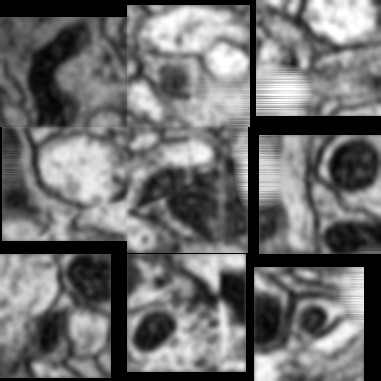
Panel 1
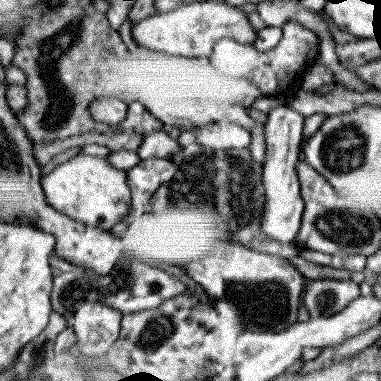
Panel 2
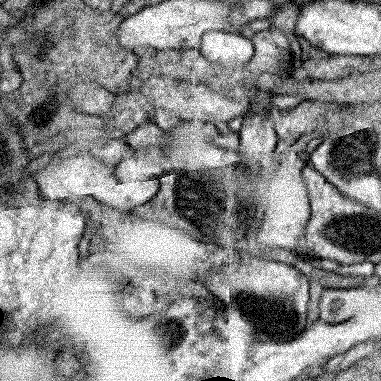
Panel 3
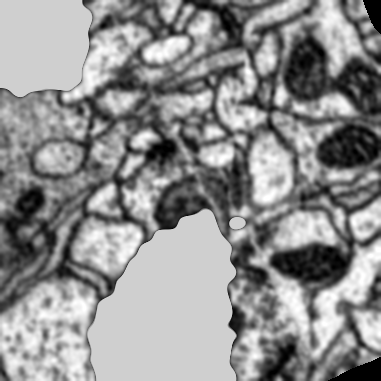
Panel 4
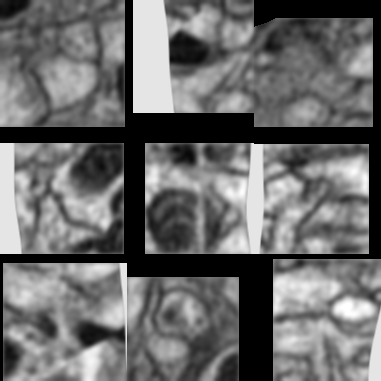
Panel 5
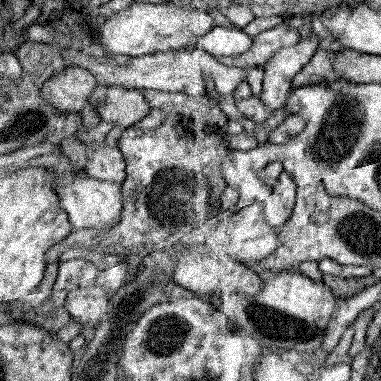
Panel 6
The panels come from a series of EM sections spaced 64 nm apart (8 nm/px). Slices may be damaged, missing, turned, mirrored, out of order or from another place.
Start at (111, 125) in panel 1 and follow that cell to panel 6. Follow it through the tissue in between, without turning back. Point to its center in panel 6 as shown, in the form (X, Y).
(69, 91)

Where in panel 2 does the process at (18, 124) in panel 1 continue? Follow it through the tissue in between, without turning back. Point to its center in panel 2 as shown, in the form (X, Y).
(17, 95)

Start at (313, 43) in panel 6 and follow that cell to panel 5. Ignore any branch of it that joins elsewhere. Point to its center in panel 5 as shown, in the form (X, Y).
(284, 240)

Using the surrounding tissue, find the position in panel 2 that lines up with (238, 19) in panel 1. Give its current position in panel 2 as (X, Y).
(248, 20)

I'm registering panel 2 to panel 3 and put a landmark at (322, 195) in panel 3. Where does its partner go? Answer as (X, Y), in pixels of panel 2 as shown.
(315, 188)

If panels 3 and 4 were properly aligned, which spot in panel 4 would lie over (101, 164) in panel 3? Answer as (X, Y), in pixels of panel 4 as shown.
(108, 211)

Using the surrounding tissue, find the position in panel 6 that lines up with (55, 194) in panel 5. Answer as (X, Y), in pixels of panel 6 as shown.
(290, 175)

